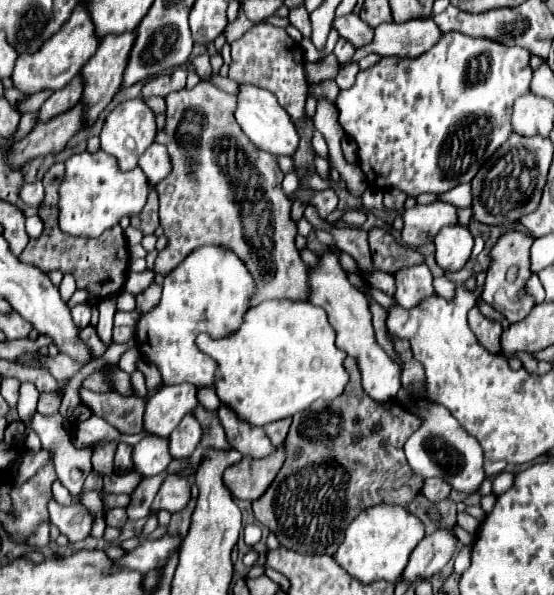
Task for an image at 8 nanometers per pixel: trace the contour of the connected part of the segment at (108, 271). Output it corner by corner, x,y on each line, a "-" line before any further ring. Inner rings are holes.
39,208
39,216
45,228
39,238
29,240
27,248
23,250
23,256
19,256
21,262
33,264
43,272
59,270
63,274
73,274
77,280
77,288
89,292
91,306
97,306
101,300
115,296
119,290
123,290
123,284
127,280
125,272
129,268
129,252
127,252
125,234
119,226
117,226
117,238
115,232
109,230
97,240
87,240
87,238
71,238
59,230
57,208

